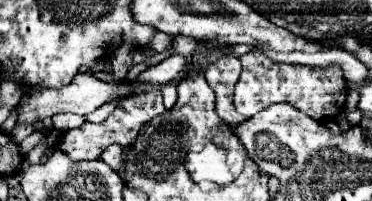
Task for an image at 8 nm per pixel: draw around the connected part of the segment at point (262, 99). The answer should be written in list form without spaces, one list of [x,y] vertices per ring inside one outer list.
[[[252,49],[250,53],[240,57],[242,75],[236,83],[234,105],[244,117],[252,117],[264,107],[274,103],[290,103],[310,115],[312,119],[328,121],[334,115],[344,113],[344,103],[348,95],[348,85],[342,75],[340,65],[328,67],[308,67],[308,65],[288,65],[268,59],[260,49]]]

